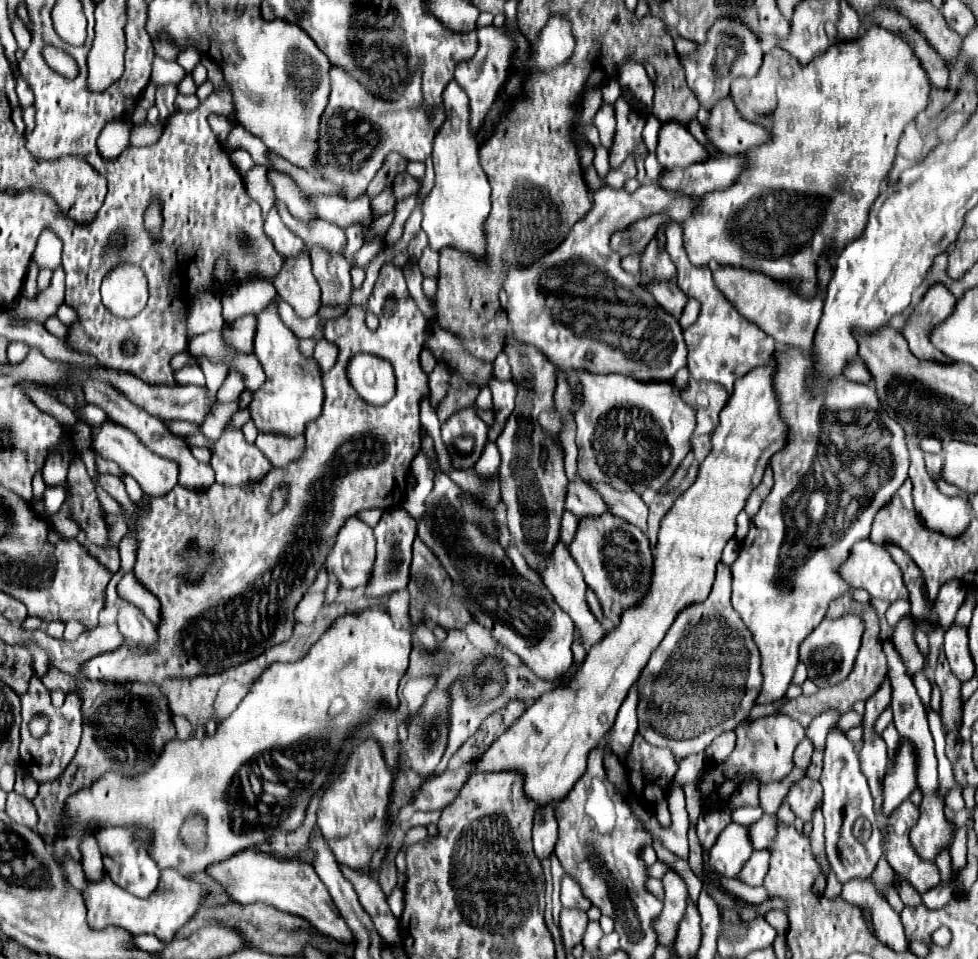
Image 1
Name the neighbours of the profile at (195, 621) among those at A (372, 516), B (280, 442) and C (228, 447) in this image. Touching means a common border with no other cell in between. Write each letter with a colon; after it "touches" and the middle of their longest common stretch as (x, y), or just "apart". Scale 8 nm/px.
A: touches (368, 508)
B: touches (297, 457)
C: touches (227, 484)

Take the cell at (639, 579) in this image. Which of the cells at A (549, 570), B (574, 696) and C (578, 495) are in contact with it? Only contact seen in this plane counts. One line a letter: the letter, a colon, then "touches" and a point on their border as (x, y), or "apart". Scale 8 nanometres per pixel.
A: touches (577, 566)
B: touches (645, 593)
C: touches (590, 515)

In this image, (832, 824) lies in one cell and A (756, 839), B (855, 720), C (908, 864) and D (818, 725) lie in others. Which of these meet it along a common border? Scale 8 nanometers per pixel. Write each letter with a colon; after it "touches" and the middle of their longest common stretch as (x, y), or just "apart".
A: apart
B: touches (839, 729)
C: touches (881, 840)
D: touches (825, 735)

